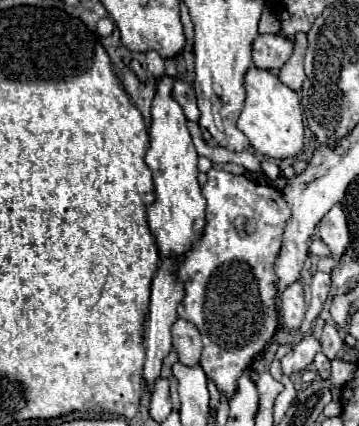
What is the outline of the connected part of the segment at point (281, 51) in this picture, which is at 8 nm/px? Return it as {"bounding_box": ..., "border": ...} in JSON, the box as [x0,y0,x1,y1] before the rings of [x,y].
{"bounding_box":[252,35,294,69],"border":[[[258,35],[252,43],[252,61],[258,69],[280,69],[292,55],[294,45],[278,35]]]}

